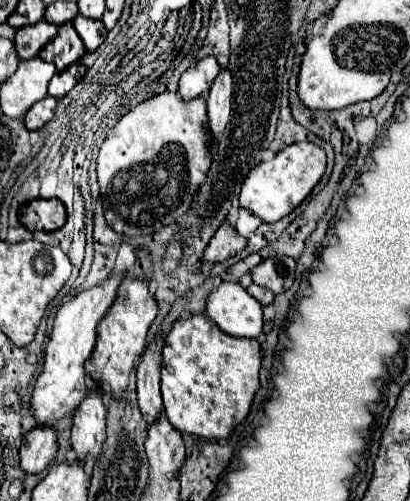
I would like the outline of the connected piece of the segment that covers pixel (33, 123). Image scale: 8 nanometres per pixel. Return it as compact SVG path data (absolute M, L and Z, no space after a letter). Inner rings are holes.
M46 96L44 100L36 102L26 114L26 128L30 132L40 130L54 116L54 110L56 110L56 98L52 96Z

